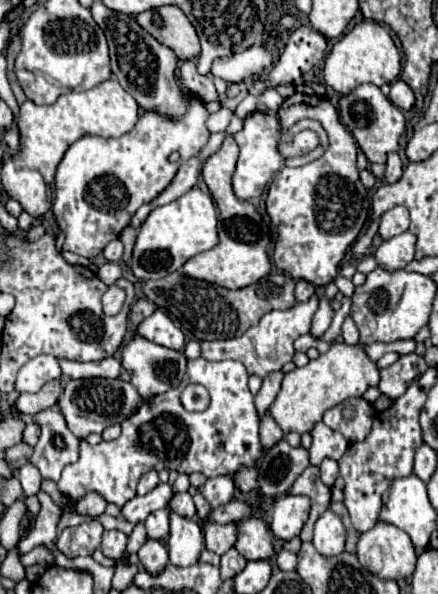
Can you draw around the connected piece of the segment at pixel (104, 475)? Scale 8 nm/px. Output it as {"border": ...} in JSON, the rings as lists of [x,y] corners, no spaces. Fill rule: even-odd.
{"border":[[[188,361],[182,385],[162,395],[148,399],[138,413],[122,423],[122,435],[114,441],[90,445],[82,441],[80,459],[62,471],[58,489],[72,501],[78,501],[88,491],[100,493],[106,501],[122,507],[136,495],[138,479],[152,469],[176,469],[178,473],[204,473],[206,477],[232,475],[242,467],[252,467],[262,457],[258,433],[260,417],[254,405],[254,395],[248,389],[248,371],[240,361]],[[190,383],[206,383],[212,391],[212,401],[204,411],[186,411],[180,403],[180,393]]]}

